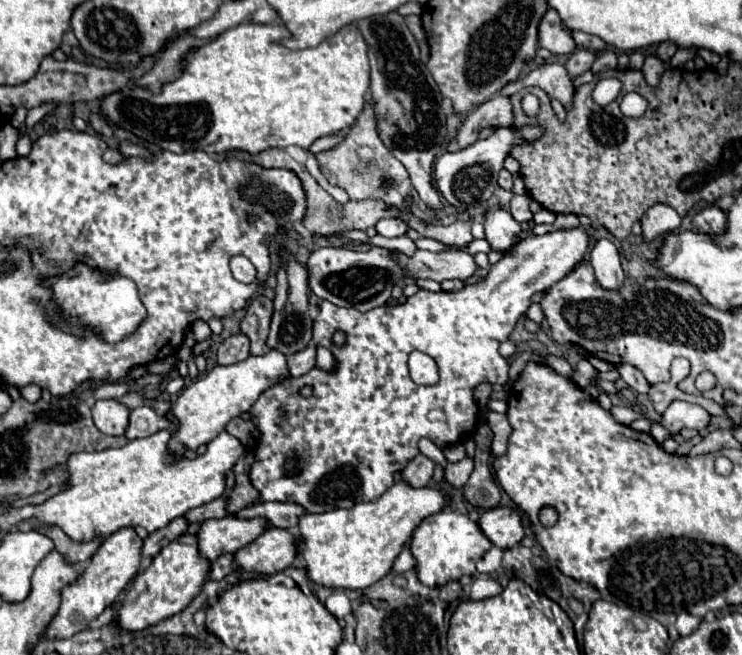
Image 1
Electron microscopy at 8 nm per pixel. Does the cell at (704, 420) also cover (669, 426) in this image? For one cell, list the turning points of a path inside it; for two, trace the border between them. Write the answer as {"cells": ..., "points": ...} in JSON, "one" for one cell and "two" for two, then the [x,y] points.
{"cells":"one","points":[[685,416]]}

